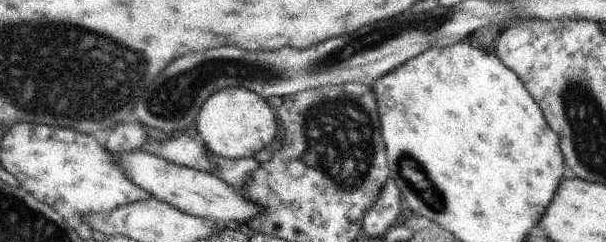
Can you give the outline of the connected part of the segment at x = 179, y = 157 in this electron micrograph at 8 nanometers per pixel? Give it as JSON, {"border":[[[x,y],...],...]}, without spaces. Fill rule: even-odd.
{"border":[[[193,132],[173,135],[163,143],[149,138],[142,145],[142,150],[145,153],[163,157],[167,161],[175,162],[177,165],[191,167],[201,172],[213,174],[217,167],[215,161],[211,157],[207,157],[205,145],[195,141]]]}

